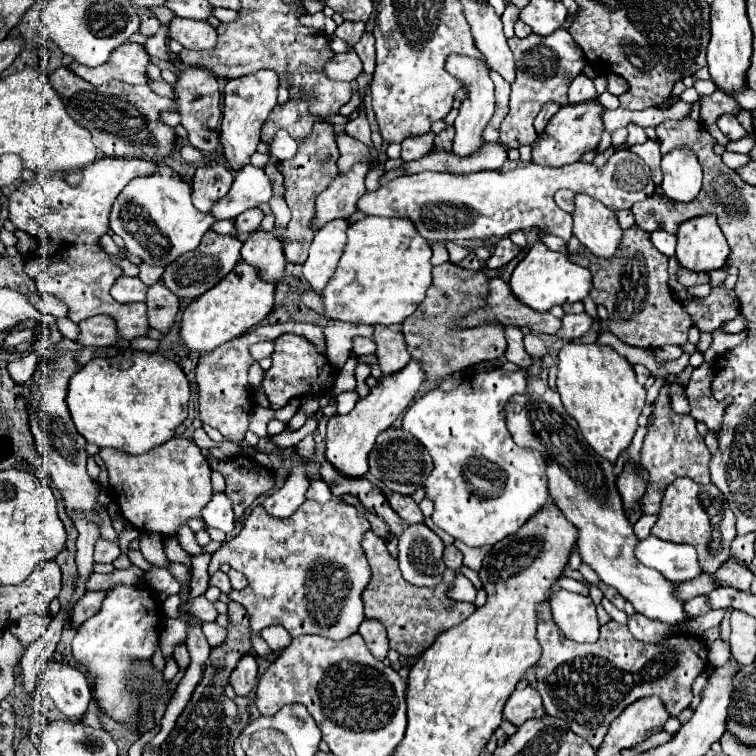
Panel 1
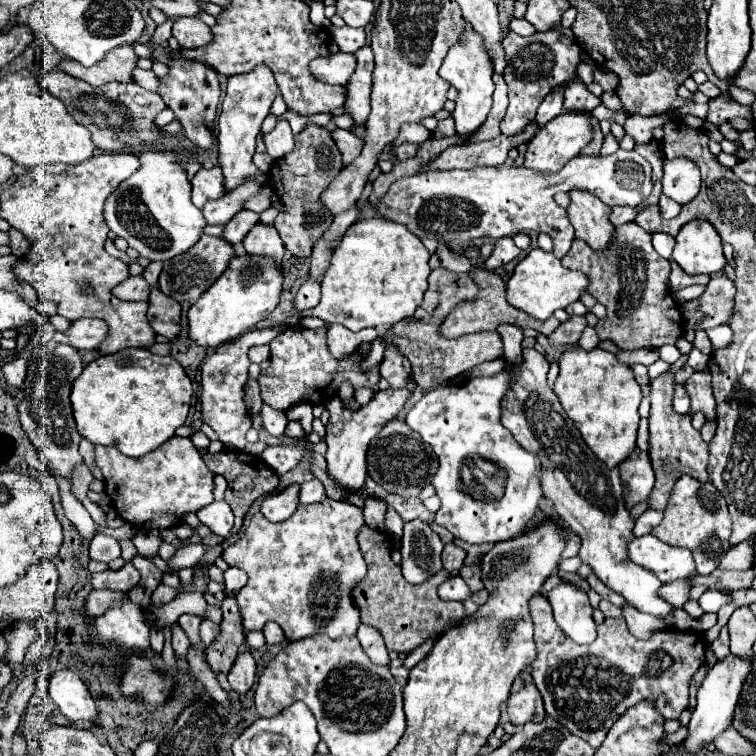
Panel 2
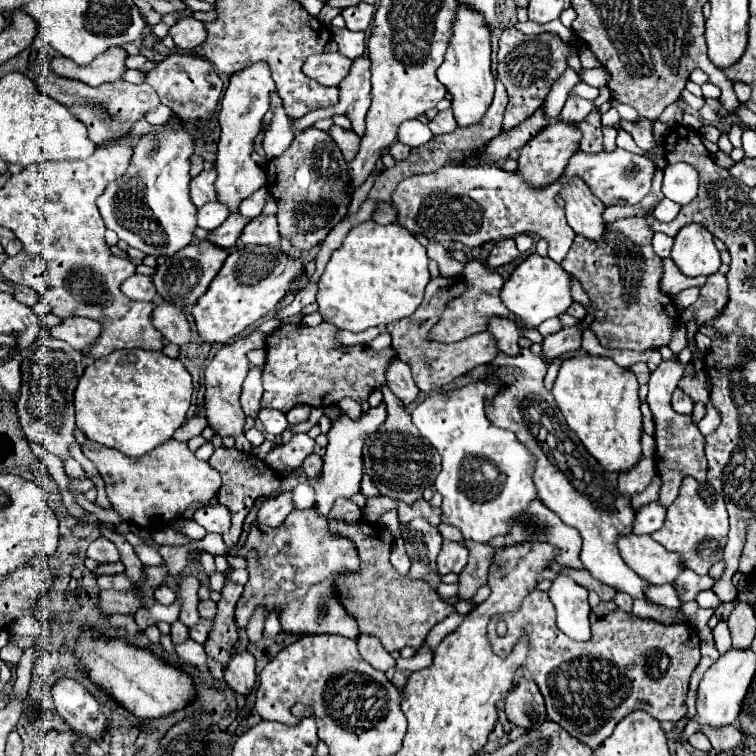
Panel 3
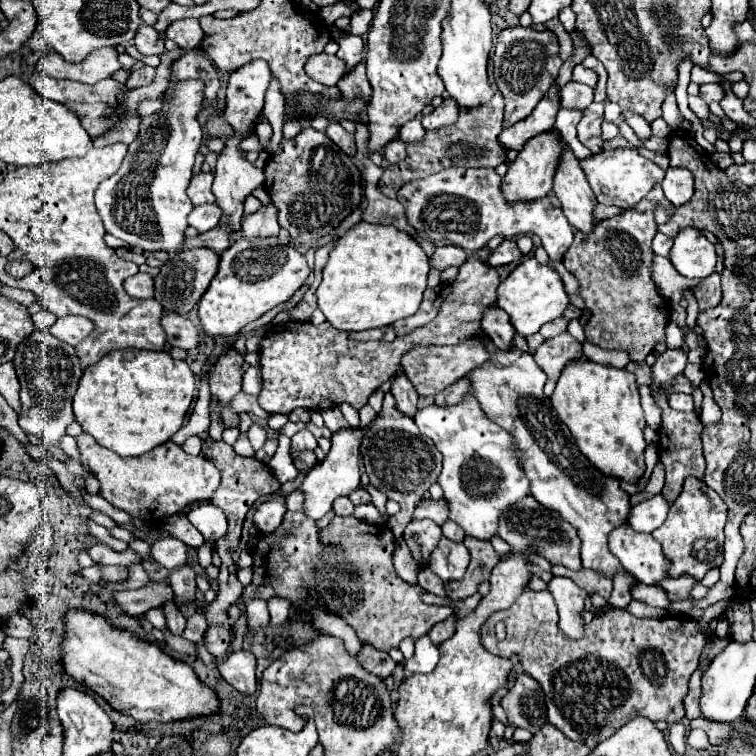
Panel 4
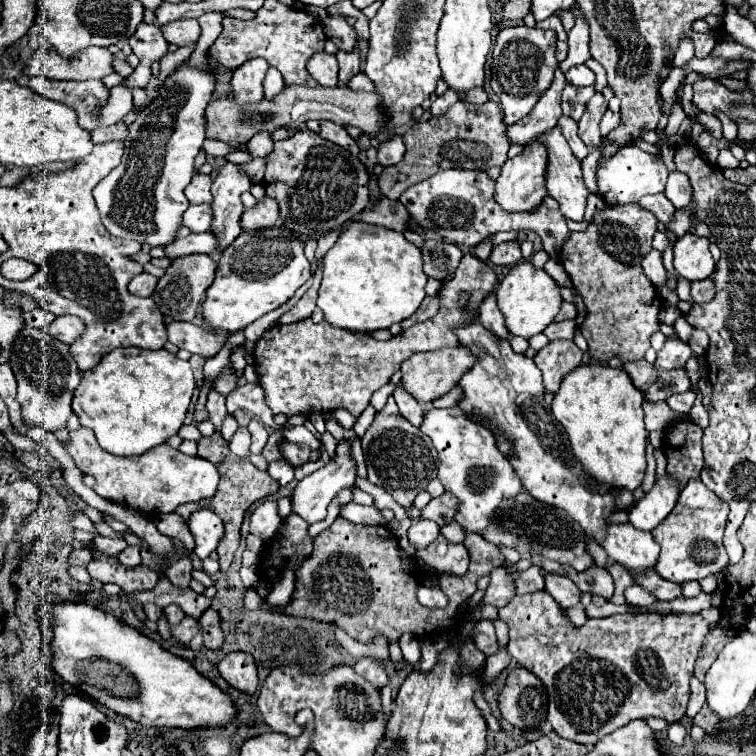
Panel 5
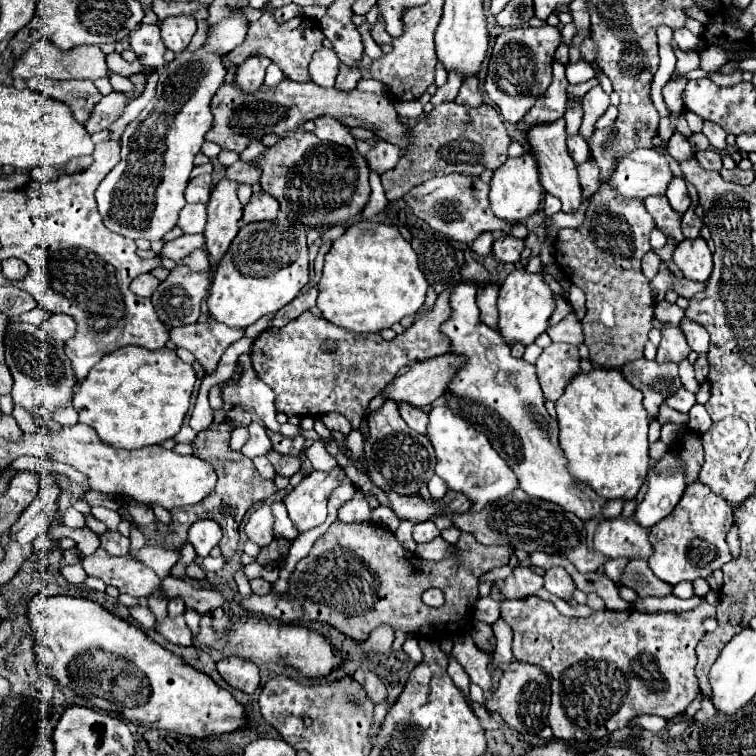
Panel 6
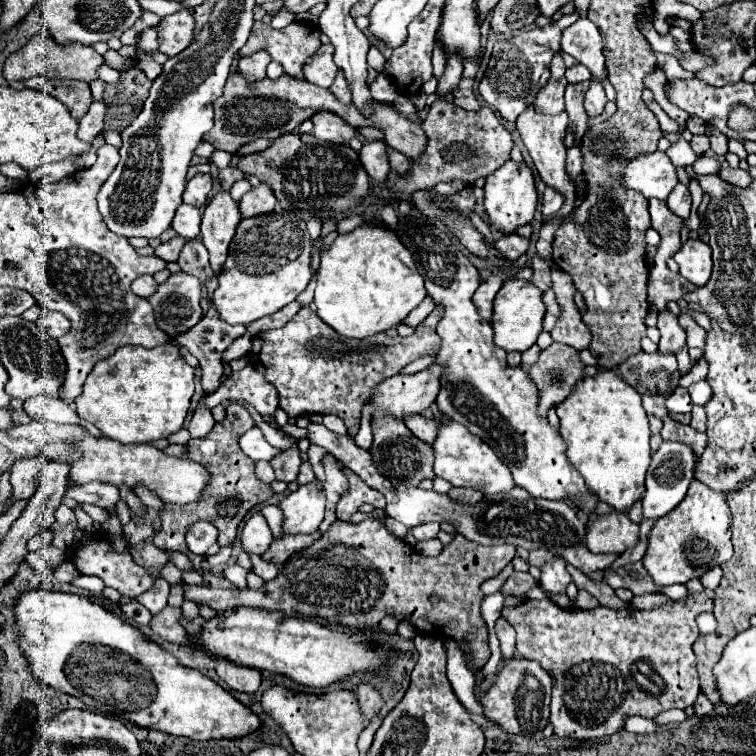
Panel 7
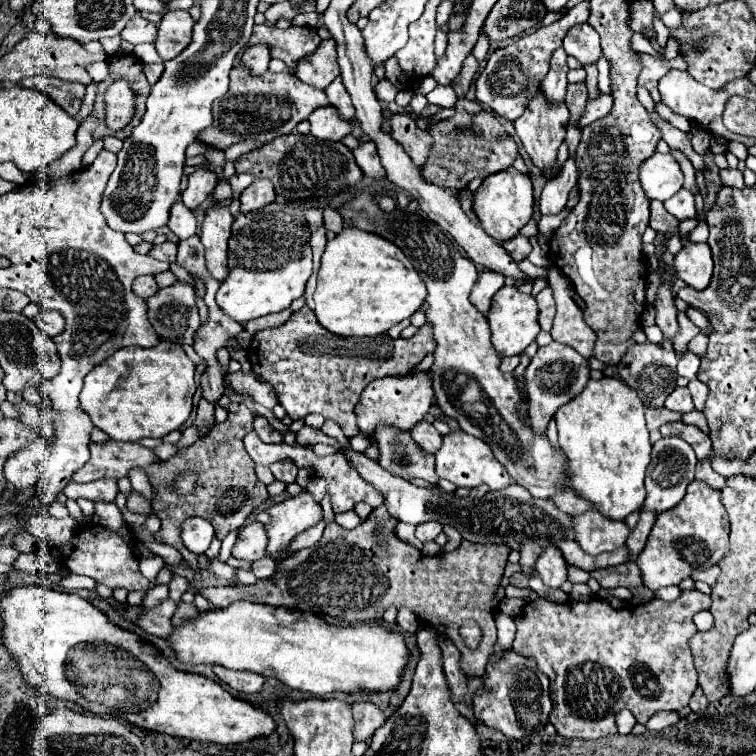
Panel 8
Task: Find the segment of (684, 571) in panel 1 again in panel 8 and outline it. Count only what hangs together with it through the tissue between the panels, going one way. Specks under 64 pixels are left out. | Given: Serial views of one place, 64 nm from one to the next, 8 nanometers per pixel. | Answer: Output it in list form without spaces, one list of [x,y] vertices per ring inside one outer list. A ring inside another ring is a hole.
[[[586,512],[582,516],[574,516],[578,542],[584,552],[596,556],[602,552],[612,552],[622,548],[632,534],[624,520],[608,520],[600,516],[600,512]]]

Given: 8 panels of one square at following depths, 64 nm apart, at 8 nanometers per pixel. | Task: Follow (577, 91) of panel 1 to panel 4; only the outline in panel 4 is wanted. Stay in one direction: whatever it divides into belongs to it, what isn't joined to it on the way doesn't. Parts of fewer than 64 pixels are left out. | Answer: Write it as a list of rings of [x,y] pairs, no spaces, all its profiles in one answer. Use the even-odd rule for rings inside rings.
[[[560,108],[558,116],[556,116],[556,130],[562,134],[562,138],[568,142],[568,146],[572,148],[572,152],[576,154],[576,158],[584,158],[590,154],[588,148],[584,148],[580,144],[580,140],[576,138],[576,124],[582,120],[584,110],[576,110],[576,108]]]

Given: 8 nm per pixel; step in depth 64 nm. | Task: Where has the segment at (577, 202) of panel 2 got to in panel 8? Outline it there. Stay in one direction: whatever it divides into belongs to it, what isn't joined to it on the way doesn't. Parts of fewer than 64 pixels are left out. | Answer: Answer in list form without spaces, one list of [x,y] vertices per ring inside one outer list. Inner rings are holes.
[[[536,94],[530,104],[526,106],[524,114],[514,122],[516,134],[524,144],[524,150],[528,152],[528,156],[532,158],[534,166],[538,166],[542,172],[552,172],[554,178],[558,176],[558,148],[564,142],[566,136],[566,124],[568,124],[568,108],[564,104],[548,104],[540,94]],[[564,208],[562,210],[562,214],[556,214],[556,216],[542,216],[542,220],[538,222],[538,228],[540,228],[540,232],[542,234],[546,234],[546,236],[550,236],[556,228],[558,228],[558,224],[568,216],[568,208]]]

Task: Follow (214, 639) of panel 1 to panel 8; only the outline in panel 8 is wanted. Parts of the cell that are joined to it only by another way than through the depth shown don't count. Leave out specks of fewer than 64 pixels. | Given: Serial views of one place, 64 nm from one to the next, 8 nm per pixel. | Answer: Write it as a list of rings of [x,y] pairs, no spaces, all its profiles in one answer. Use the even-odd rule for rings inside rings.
[[[164,600],[160,606],[146,610],[146,614],[138,622],[138,626],[154,636],[168,638],[174,632],[174,624],[172,624],[174,612],[176,612],[176,604],[172,600]]]

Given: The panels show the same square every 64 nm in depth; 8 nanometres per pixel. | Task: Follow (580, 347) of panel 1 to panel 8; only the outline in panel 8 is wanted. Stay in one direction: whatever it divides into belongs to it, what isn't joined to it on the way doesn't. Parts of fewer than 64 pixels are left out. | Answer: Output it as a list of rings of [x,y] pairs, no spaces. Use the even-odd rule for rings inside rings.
[[[604,376],[600,380],[590,380],[588,388],[572,400],[572,404],[564,404],[560,412],[556,412],[556,424],[558,424],[558,442],[560,448],[566,452],[570,462],[570,486],[576,490],[582,498],[594,502],[598,506],[598,512],[612,520],[624,520],[630,512],[642,508],[646,490],[644,490],[644,474],[650,464],[650,440],[648,440],[648,428],[644,420],[644,402],[638,398],[638,394],[628,388],[620,378]]]

